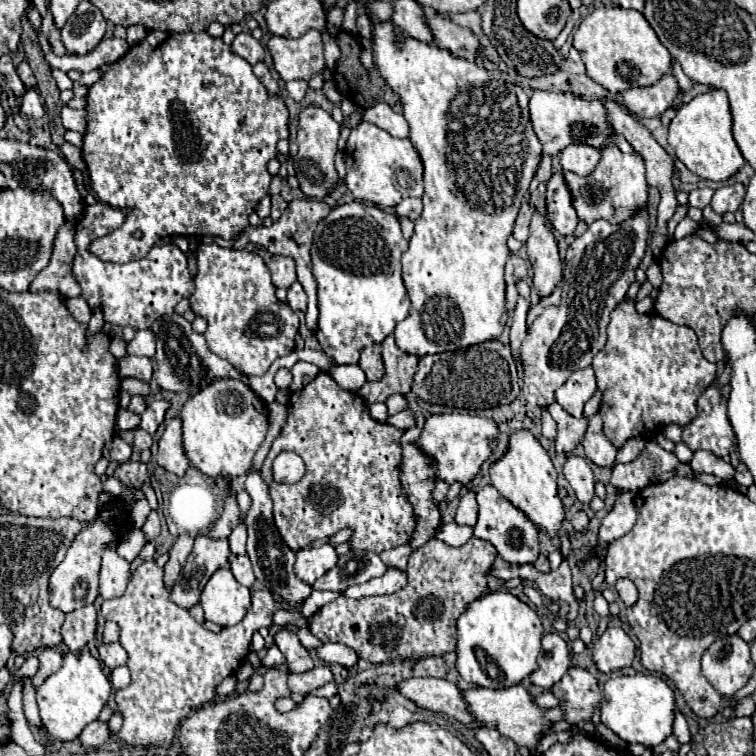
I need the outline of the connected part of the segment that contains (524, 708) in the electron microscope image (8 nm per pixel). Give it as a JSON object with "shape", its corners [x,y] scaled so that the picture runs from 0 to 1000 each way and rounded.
{"shape":[[[677,907],[677,910],[661,910],[661,913],[648,913],[648,910],[619,910],[611,913],[611,923],[616,929],[616,939],[627,947],[627,952],[643,963],[659,963],[664,974],[675,976],[683,987],[696,987],[696,989],[709,989],[712,979],[709,974],[714,966],[728,960],[728,955],[720,950],[717,937],[706,931],[706,923],[701,915],[696,915],[690,907]]]}

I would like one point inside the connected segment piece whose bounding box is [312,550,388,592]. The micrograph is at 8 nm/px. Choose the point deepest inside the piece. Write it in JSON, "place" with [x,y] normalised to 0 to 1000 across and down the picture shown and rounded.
{"place":[471,749]}

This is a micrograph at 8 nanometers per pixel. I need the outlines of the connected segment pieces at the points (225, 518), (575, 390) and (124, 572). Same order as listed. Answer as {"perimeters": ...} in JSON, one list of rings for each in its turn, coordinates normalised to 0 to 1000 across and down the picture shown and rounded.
{"perimeters":[[[[302,656],[296,664],[296,677],[288,685],[288,690],[275,701],[275,712],[288,714],[288,712],[302,712],[307,698],[315,693],[315,667],[312,667],[312,656]]],[[[783,484],[759,489],[746,511],[735,516],[735,532],[757,550],[767,553],[772,534],[786,524],[788,519],[788,497]]],[[[140,730],[135,735],[135,754],[131,761],[131,786],[143,791],[156,791],[164,786],[172,765],[172,746],[161,741],[153,730]]]]}

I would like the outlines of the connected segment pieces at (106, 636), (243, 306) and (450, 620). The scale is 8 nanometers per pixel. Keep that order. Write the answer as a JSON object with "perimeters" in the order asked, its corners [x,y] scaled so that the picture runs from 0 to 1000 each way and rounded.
{"perimeters":[[[[140,823],[138,836],[135,836],[135,849],[140,852],[153,849],[153,847],[156,847],[156,839],[159,839],[156,825],[153,825],[153,823]]],[[[286,320],[280,323],[265,323],[262,325],[262,362],[257,368],[259,384],[251,392],[251,407],[259,418],[272,421],[275,434],[270,439],[270,447],[275,452],[275,460],[286,466],[291,474],[302,476],[312,489],[328,495],[328,497],[347,497],[357,487],[357,481],[378,471],[389,463],[392,442],[394,442],[394,415],[378,402],[365,394],[365,381],[357,370],[357,357],[352,354],[349,344],[328,331],[312,331],[312,328],[294,328]]],[[[571,712],[548,728],[540,741],[540,772],[521,786],[466,794],[447,788],[426,802],[410,823],[410,836],[426,849],[452,849],[479,873],[505,878],[513,873],[558,873],[603,860],[603,820],[616,802],[643,783],[643,762],[656,738],[646,714],[622,712],[614,722],[593,722]]]]}

